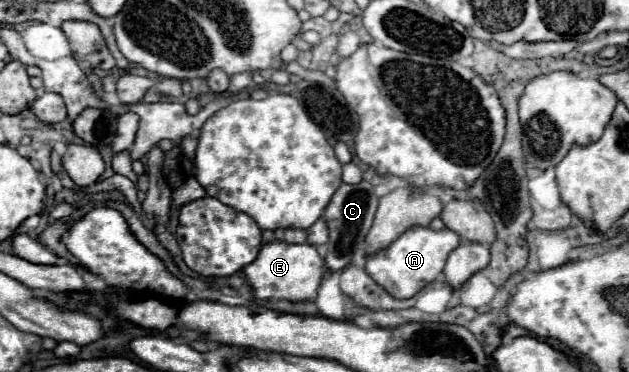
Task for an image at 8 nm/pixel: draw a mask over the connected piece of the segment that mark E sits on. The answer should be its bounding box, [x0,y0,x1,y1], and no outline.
[243,243,323,301]

